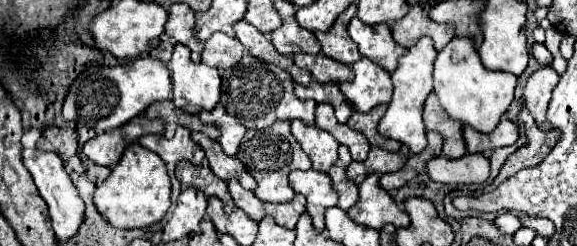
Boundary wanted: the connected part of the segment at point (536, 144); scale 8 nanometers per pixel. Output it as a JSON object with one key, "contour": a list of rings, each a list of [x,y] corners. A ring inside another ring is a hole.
{"contour":[[[522,105],[520,113],[518,113],[518,121],[520,125],[524,127],[524,133],[526,133],[526,143],[522,147],[518,147],[508,159],[506,163],[502,165],[502,171],[500,175],[496,177],[494,183],[502,183],[506,181],[510,175],[516,175],[520,169],[524,167],[530,167],[530,165],[536,165],[540,163],[548,153],[550,149],[556,145],[556,133],[542,133],[532,115],[528,113],[528,109]]]}

